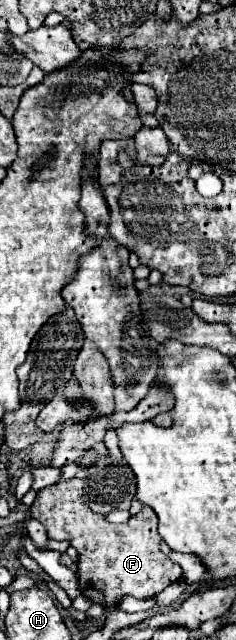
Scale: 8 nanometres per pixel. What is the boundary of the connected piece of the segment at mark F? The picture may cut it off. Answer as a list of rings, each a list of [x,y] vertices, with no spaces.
[[[72,477],[68,481],[44,487],[44,489],[38,491],[38,497],[36,497],[34,505],[30,507],[30,513],[32,513],[34,519],[38,519],[46,527],[50,539],[68,541],[72,547],[76,547],[76,551],[78,551],[78,585],[80,585],[80,591],[82,591],[84,597],[88,597],[88,599],[104,605],[104,609],[108,609],[108,607],[116,605],[124,595],[134,595],[134,597],[144,597],[144,599],[154,597],[154,593],[164,591],[168,585],[182,577],[183,570],[180,565],[170,561],[160,551],[160,541],[162,539],[156,531],[158,517],[150,507],[142,507],[142,511],[132,515],[126,523],[114,525],[104,515],[94,513],[88,507],[88,503],[78,503],[76,493],[86,493],[86,479]]]

